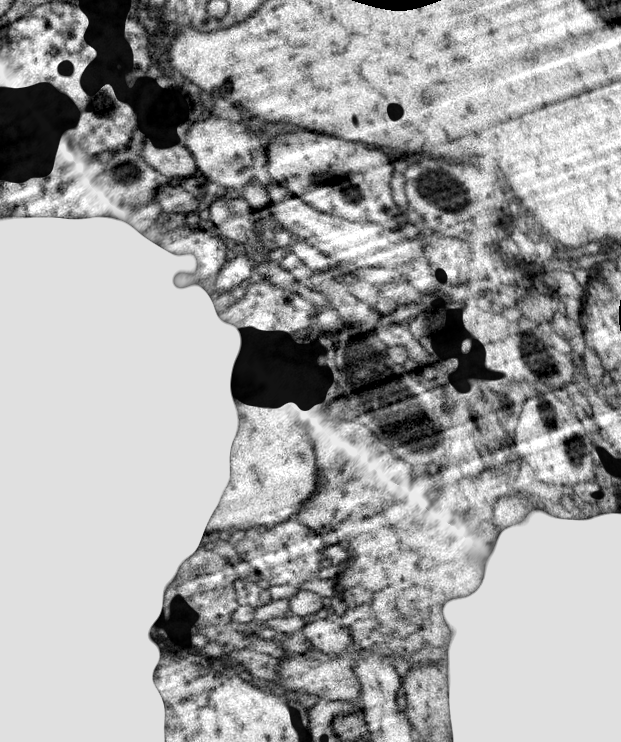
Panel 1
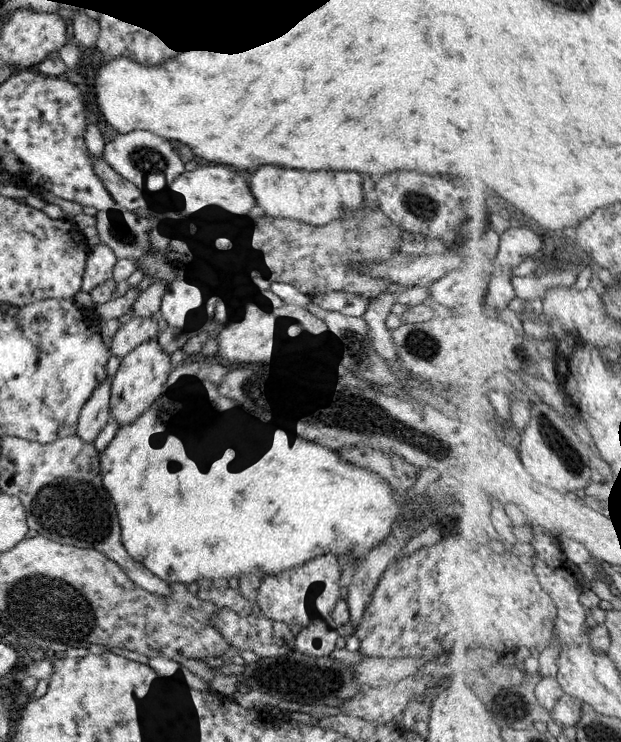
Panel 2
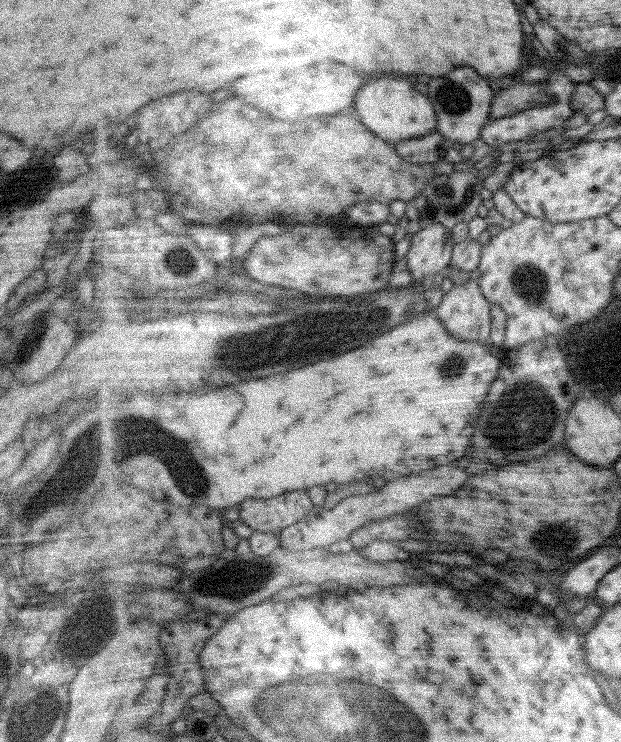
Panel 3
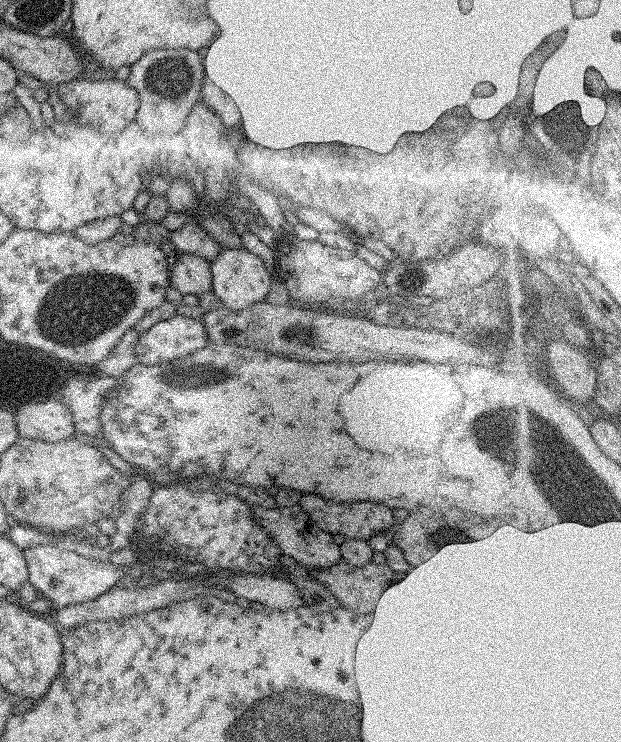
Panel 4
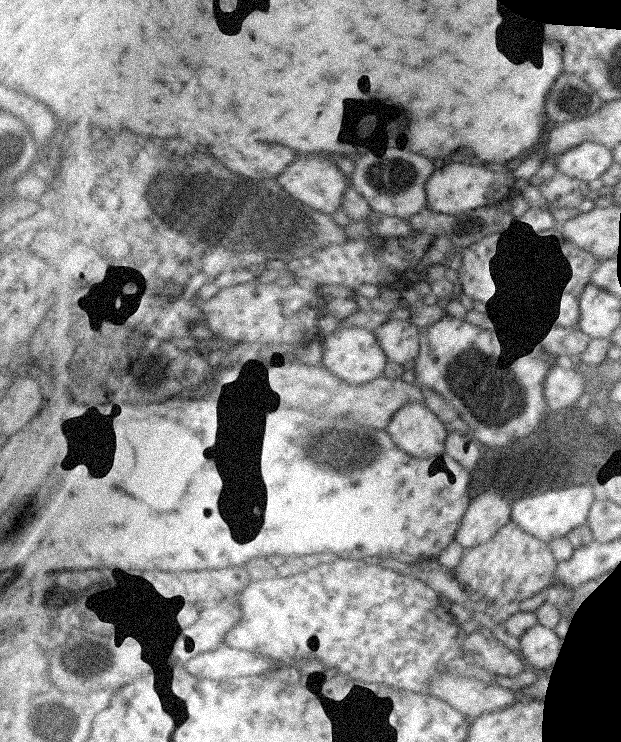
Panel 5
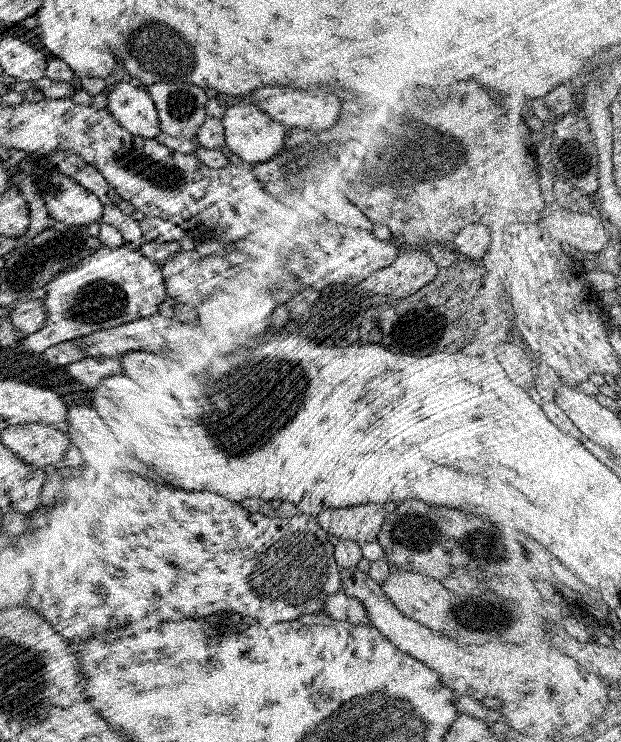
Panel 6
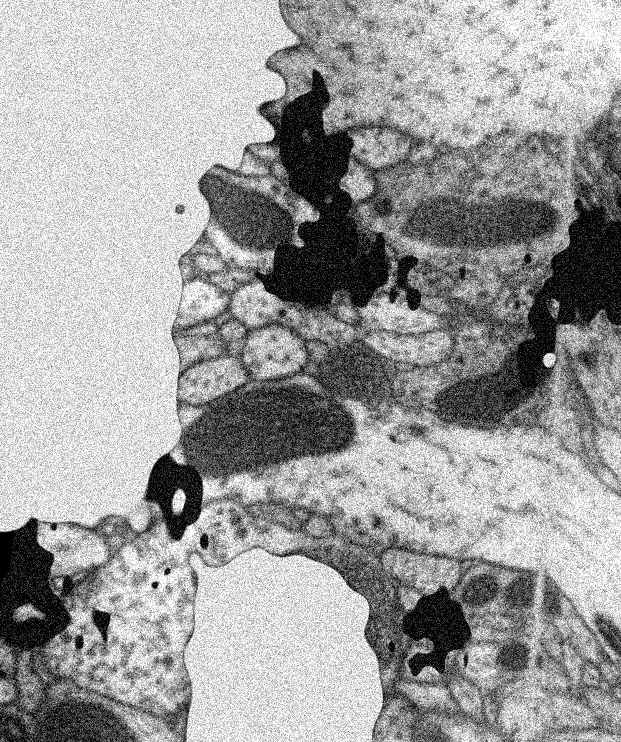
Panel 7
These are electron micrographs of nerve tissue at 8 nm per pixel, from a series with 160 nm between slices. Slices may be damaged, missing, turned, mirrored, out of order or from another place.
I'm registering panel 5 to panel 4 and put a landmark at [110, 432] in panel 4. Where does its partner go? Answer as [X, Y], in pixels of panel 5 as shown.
[446, 517]

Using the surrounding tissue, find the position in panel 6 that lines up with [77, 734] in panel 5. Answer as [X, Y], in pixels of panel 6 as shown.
[463, 688]

